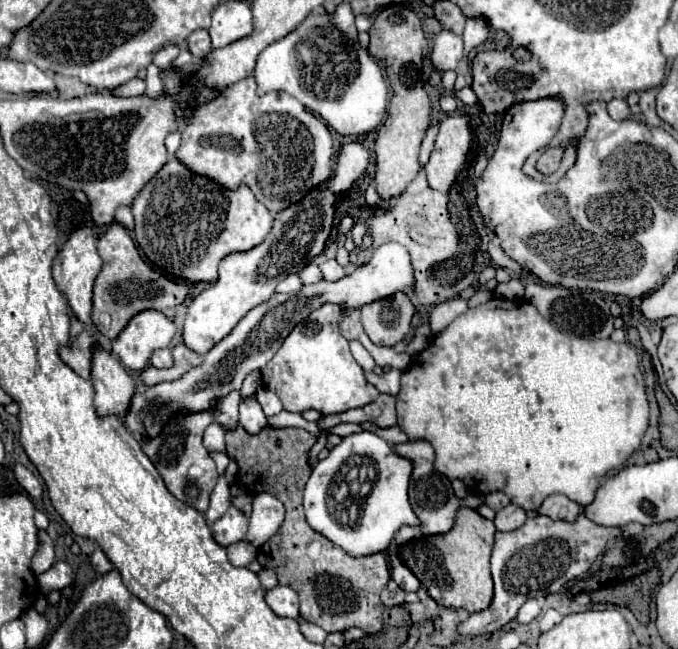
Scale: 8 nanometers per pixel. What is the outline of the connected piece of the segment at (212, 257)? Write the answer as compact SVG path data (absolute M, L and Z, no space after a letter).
M171 157L161 167L161 171L137 193L131 211L135 217L135 239L141 251L147 255L147 259L153 261L157 267L169 271L171 275L195 283L213 283L217 279L217 265L225 255L235 251L247 251L259 245L273 225L273 215L251 193L247 185L239 185L239 189L235 191L225 189L217 181L187 169L177 157Z

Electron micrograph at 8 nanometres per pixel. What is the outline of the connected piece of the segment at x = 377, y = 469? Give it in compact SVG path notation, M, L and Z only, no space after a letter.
M369 431L343 437L329 457L313 467L305 485L307 523L355 557L387 549L401 525L419 525L407 497L411 469L411 461L399 457L387 441Z

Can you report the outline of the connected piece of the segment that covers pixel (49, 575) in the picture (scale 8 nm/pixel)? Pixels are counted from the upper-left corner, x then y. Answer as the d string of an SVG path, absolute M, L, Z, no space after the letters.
M57 561L51 565L51 569L47 569L45 573L37 575L37 585L43 593L49 593L53 589L63 589L71 583L73 575L71 575L71 567L65 561Z

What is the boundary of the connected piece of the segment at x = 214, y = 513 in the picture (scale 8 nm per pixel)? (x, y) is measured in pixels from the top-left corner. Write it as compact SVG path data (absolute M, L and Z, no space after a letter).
M235 461L229 463L225 475L217 481L213 493L211 493L211 505L209 505L209 511L205 513L205 519L211 523L215 519L219 519L231 505L231 493L229 493L229 485L235 481L235 475L237 475L237 465Z

